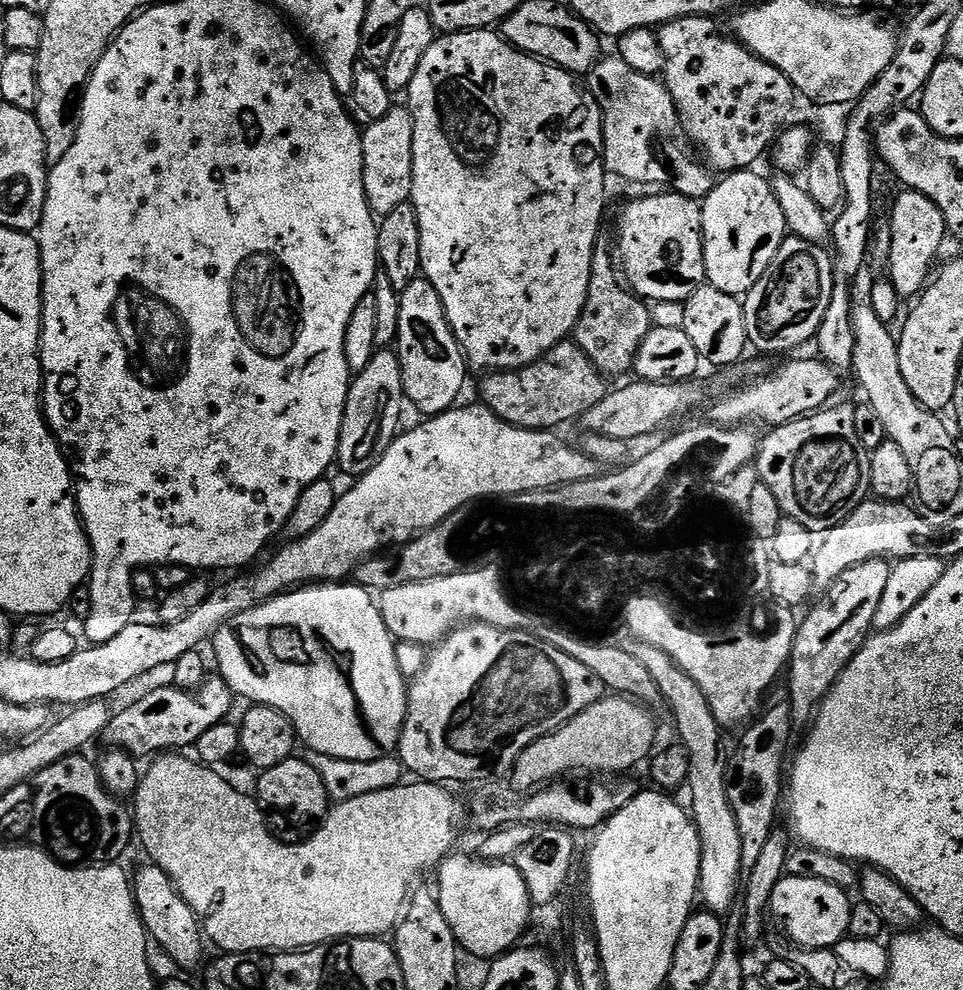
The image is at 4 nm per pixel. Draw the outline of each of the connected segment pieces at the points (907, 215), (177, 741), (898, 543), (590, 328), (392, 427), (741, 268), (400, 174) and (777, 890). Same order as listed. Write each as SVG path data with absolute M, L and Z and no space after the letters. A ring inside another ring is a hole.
M911 190L901 193L892 204L892 221L886 224L886 229L892 237L886 261L886 276L901 298L916 298L924 291L929 281L930 273L933 271L932 263L937 263L940 247L946 239L946 225L942 218L942 210L938 210L938 206L934 206L934 202L926 198L926 194Z
M219 674L209 675L204 685L194 692L185 692L175 686L156 688L137 704L121 712L119 709L106 726L102 740L108 743L109 749L126 752L133 758L152 758L173 750L188 750L196 745L202 734L206 734L206 730L210 730L210 726L218 726L231 717L228 715L232 712L232 700L232 687Z
M869 498L859 504L840 525L819 537L810 557L812 583L826 590L842 573L867 560L909 560L927 553L932 544L933 525L924 521L915 507L908 502L893 502Z
M604 238L597 239L592 255L588 301L576 323L575 344L601 376L624 376L633 371L638 346L642 346L646 334L653 326L649 305L625 287L614 267L613 245L609 241L607 244Z
M378 350L370 358L366 370L355 373L348 389L335 458L338 468L340 464L341 470L351 478L365 476L396 439L401 427L400 407L405 404L399 355L392 350Z
M756 170L727 173L703 197L700 217L704 227L704 265L709 285L722 294L737 298L748 295L758 278L766 274L766 266L774 262L774 254L789 235L788 223L778 206L769 177L759 176Z
M394 106L385 116L371 121L363 129L362 162L364 163L364 189L366 202L373 216L382 218L396 207L412 199L414 182L414 122L407 107ZM368 128L368 129L367 129Z
M785 874L778 886L774 886L770 912L780 919L783 935L795 947L835 949L839 940L848 935L853 906L848 896L845 889L822 882L822 878L794 878Z

